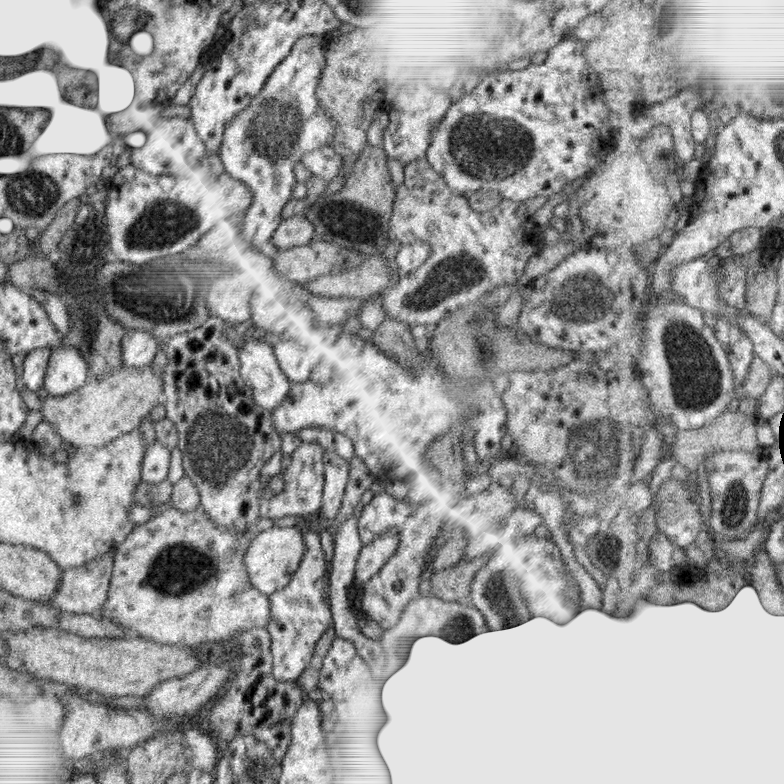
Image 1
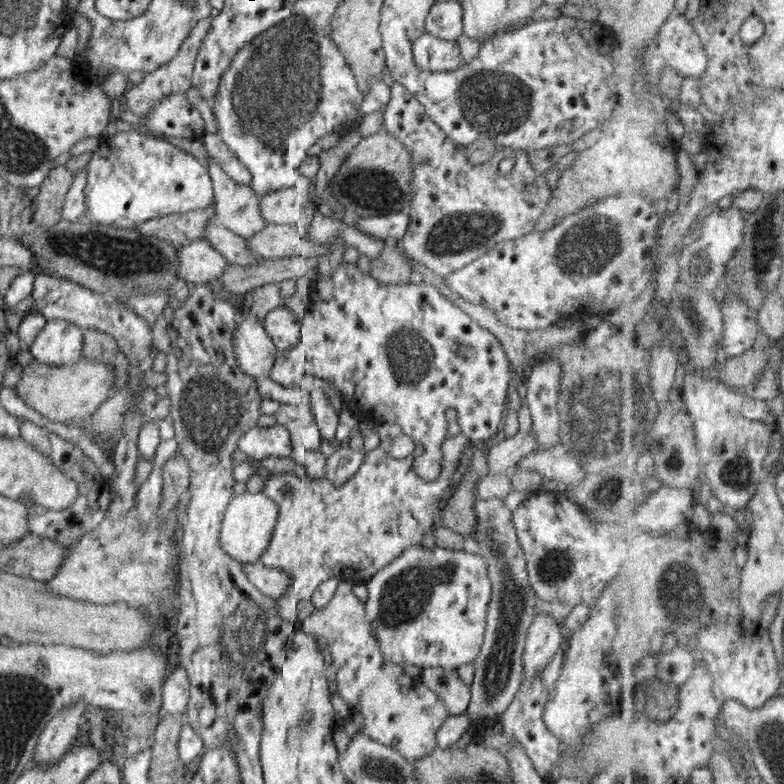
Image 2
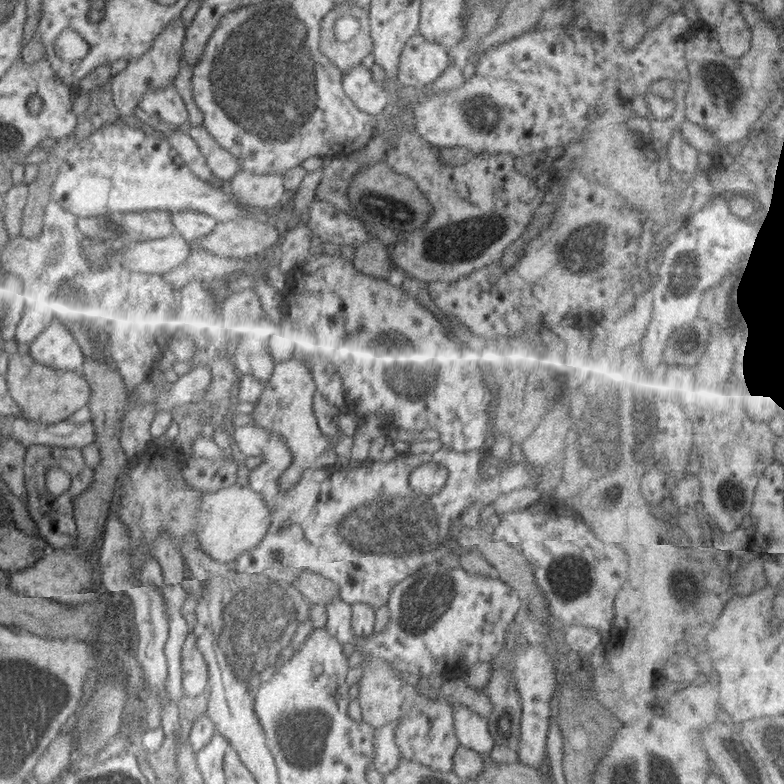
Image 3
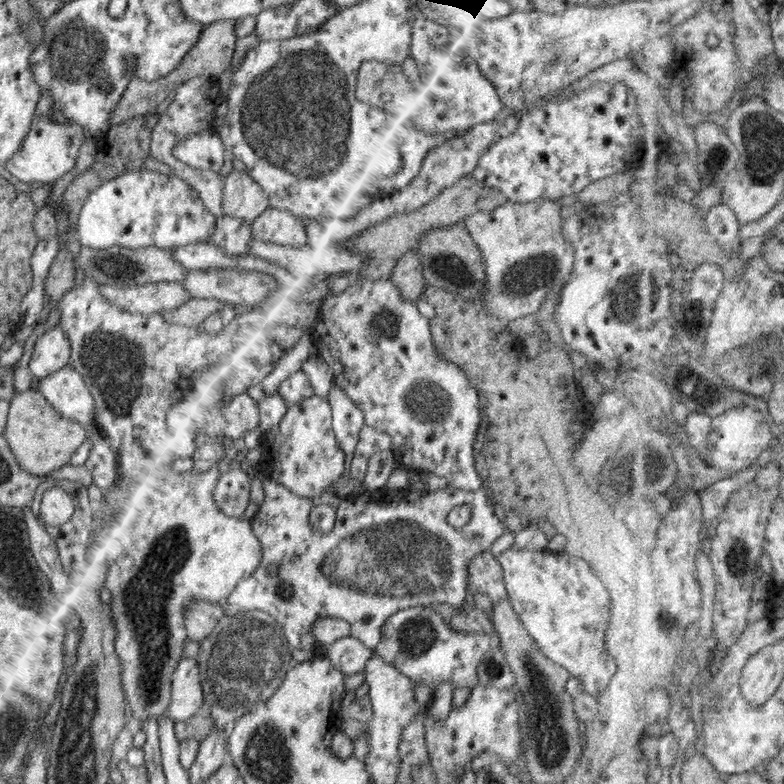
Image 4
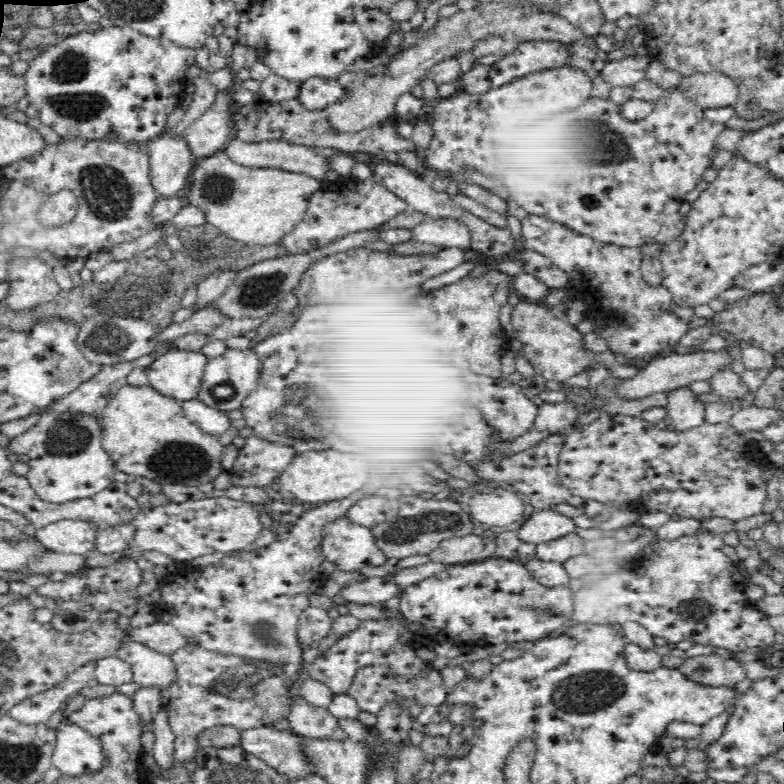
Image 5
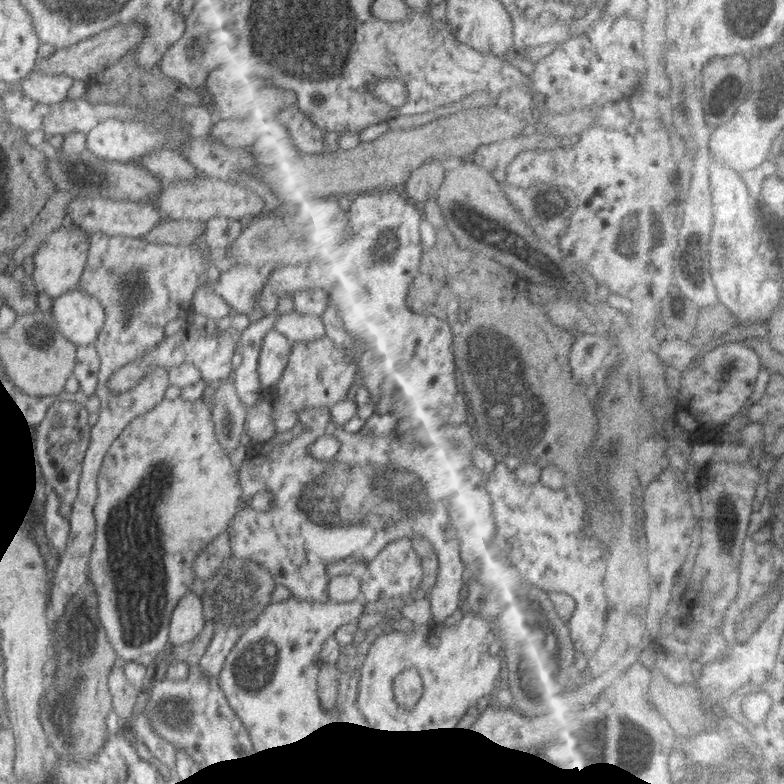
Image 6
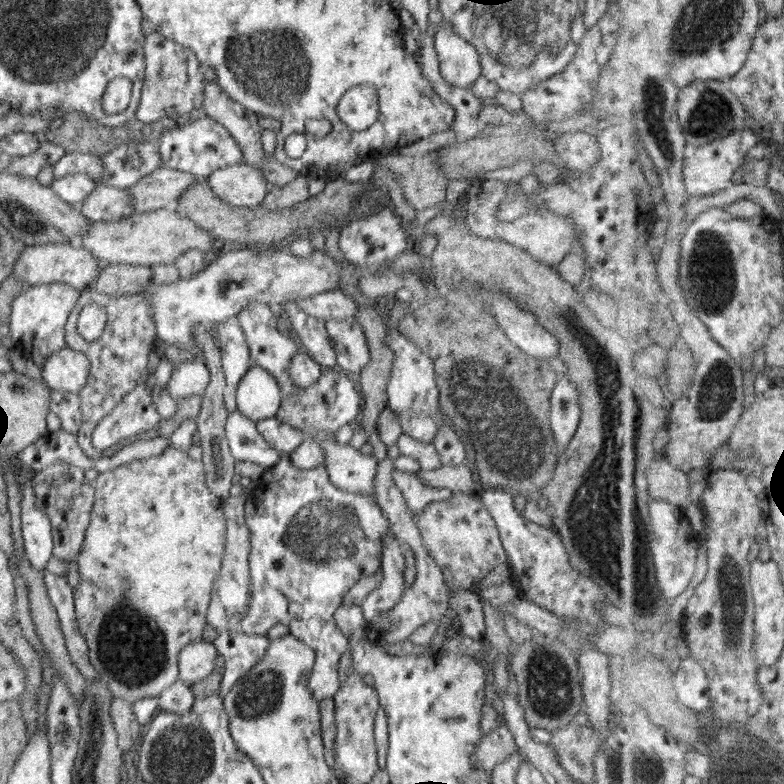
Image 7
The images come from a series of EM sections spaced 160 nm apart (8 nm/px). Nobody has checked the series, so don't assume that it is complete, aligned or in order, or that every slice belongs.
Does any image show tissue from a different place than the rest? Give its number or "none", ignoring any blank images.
5

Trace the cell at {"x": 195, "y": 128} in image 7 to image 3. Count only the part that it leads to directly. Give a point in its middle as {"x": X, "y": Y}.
{"x": 165, "y": 103}

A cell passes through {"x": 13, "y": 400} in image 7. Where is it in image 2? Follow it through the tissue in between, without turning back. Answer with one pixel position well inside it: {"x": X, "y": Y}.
{"x": 60, "y": 393}

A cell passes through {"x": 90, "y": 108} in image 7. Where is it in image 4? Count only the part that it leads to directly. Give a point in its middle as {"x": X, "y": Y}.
{"x": 82, "y": 45}

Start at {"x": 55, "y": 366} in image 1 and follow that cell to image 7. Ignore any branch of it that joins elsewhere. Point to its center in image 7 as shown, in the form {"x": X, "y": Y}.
{"x": 67, "y": 371}

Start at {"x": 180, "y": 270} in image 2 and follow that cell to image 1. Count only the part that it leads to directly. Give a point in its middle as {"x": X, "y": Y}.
{"x": 229, "y": 296}

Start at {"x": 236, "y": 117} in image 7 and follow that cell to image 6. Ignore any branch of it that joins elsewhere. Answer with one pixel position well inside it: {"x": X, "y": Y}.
{"x": 308, "y": 139}

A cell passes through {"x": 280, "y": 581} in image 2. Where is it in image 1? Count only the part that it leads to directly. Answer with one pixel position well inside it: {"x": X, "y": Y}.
{"x": 180, "y": 581}

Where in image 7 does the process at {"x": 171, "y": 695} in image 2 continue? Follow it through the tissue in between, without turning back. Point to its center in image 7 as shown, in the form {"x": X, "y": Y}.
{"x": 197, "y": 661}

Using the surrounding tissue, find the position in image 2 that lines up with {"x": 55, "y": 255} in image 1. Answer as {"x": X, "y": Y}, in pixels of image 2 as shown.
{"x": 46, "y": 215}

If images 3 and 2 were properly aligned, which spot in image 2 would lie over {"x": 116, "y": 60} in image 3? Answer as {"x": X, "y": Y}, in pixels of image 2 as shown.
{"x": 132, "y": 69}

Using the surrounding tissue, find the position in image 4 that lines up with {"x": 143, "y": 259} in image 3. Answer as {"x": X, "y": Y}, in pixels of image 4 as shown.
{"x": 172, "y": 298}

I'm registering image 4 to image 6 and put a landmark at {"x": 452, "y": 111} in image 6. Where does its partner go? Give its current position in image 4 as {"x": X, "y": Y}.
{"x": 450, "y": 185}

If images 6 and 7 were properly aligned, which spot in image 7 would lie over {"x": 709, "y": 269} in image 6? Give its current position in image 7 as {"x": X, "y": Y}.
{"x": 694, "y": 288}

